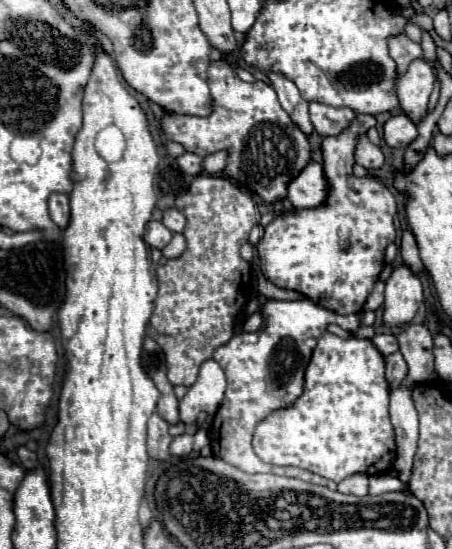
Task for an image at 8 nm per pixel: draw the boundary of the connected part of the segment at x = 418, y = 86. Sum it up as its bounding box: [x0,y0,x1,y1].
[397,61,433,123]

